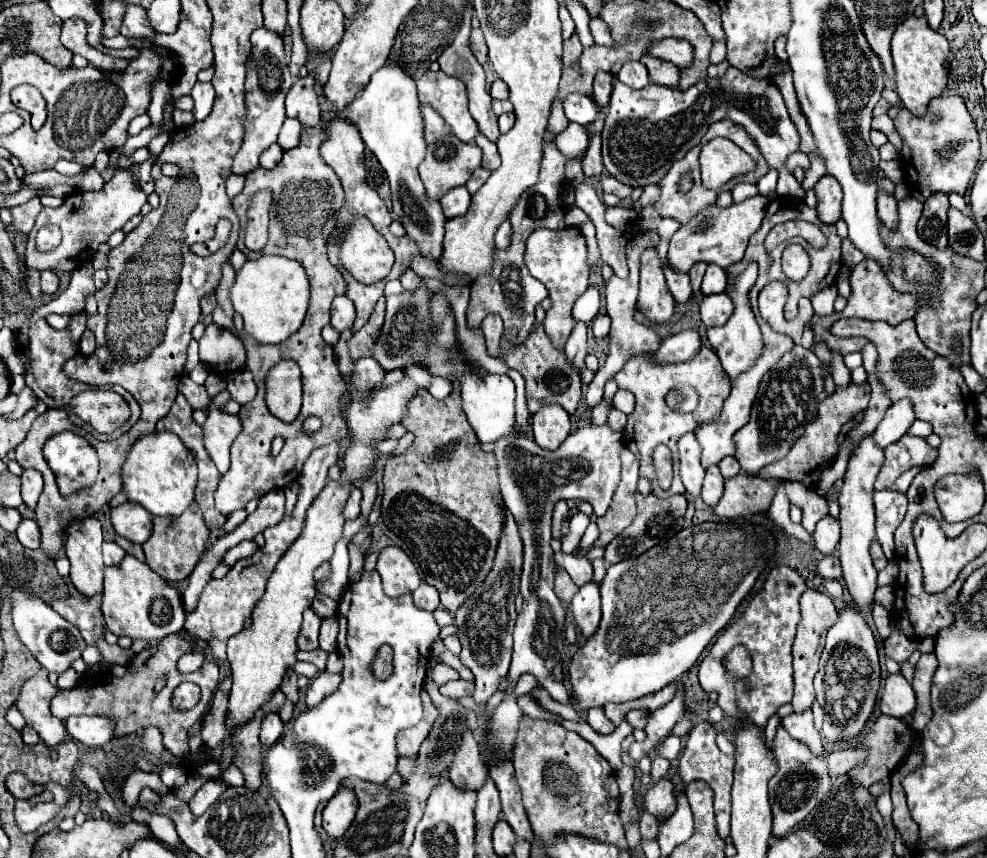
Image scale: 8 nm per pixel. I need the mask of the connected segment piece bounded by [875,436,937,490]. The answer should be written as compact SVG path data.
M903 436L901 440L885 448L885 464L877 476L875 490L891 488L893 480L897 480L905 470L913 466L933 464L935 458L937 458L937 450L931 448L925 438Z

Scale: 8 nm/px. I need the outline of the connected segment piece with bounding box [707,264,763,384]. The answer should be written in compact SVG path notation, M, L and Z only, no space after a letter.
M749 264L749 268L735 276L735 286L727 286L727 292L731 296L731 300L735 302L735 312L733 316L727 320L727 324L723 326L711 326L707 328L707 338L711 342L711 346L715 346L715 352L723 364L723 370L725 374L729 376L729 382L733 384L735 378L743 372L747 372L749 368L755 366L755 362L761 358L763 354L763 338L761 338L761 332L759 332L759 326L755 322L755 316L749 308L749 300L747 300L747 292L751 290L751 286L755 284L755 278L757 278L757 264Z

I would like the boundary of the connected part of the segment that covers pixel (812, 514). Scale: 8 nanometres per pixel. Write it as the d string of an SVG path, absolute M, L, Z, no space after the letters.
M785 482L785 490L787 490L787 498L791 504L799 506L802 509L802 521L809 534L813 534L816 524L825 514L827 514L827 502L817 496L815 492L809 492L803 488L803 484L793 484L793 482Z

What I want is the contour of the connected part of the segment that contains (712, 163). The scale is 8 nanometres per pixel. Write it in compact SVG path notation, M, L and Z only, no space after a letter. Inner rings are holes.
M729 139L709 140L699 156L701 180L705 188L719 190L725 182L755 170L755 160Z

